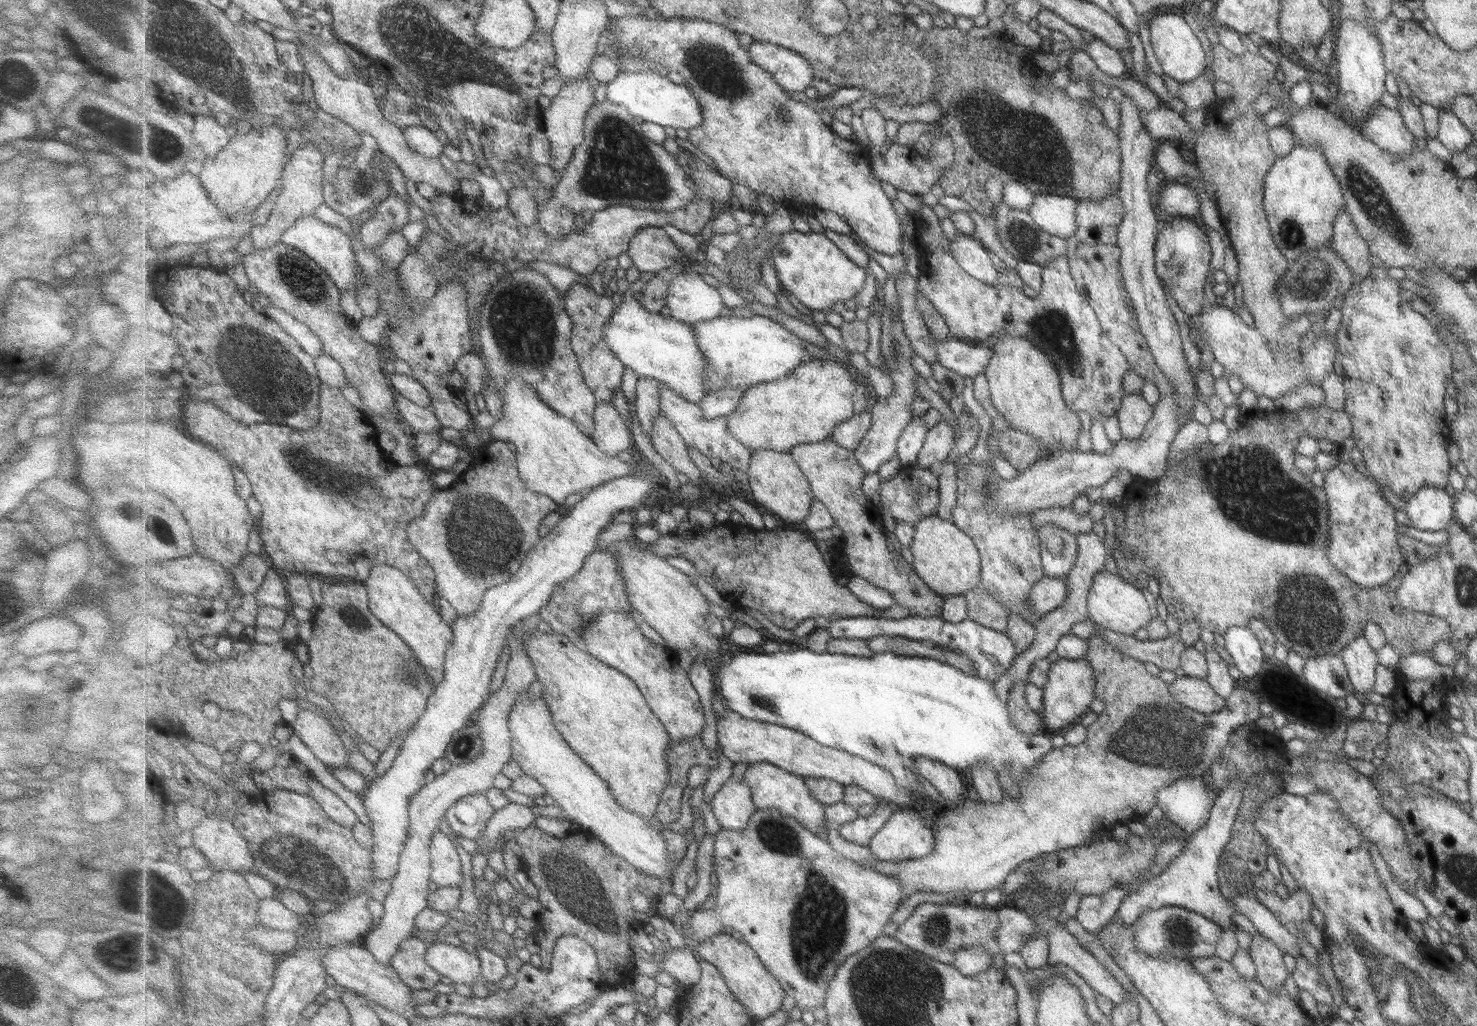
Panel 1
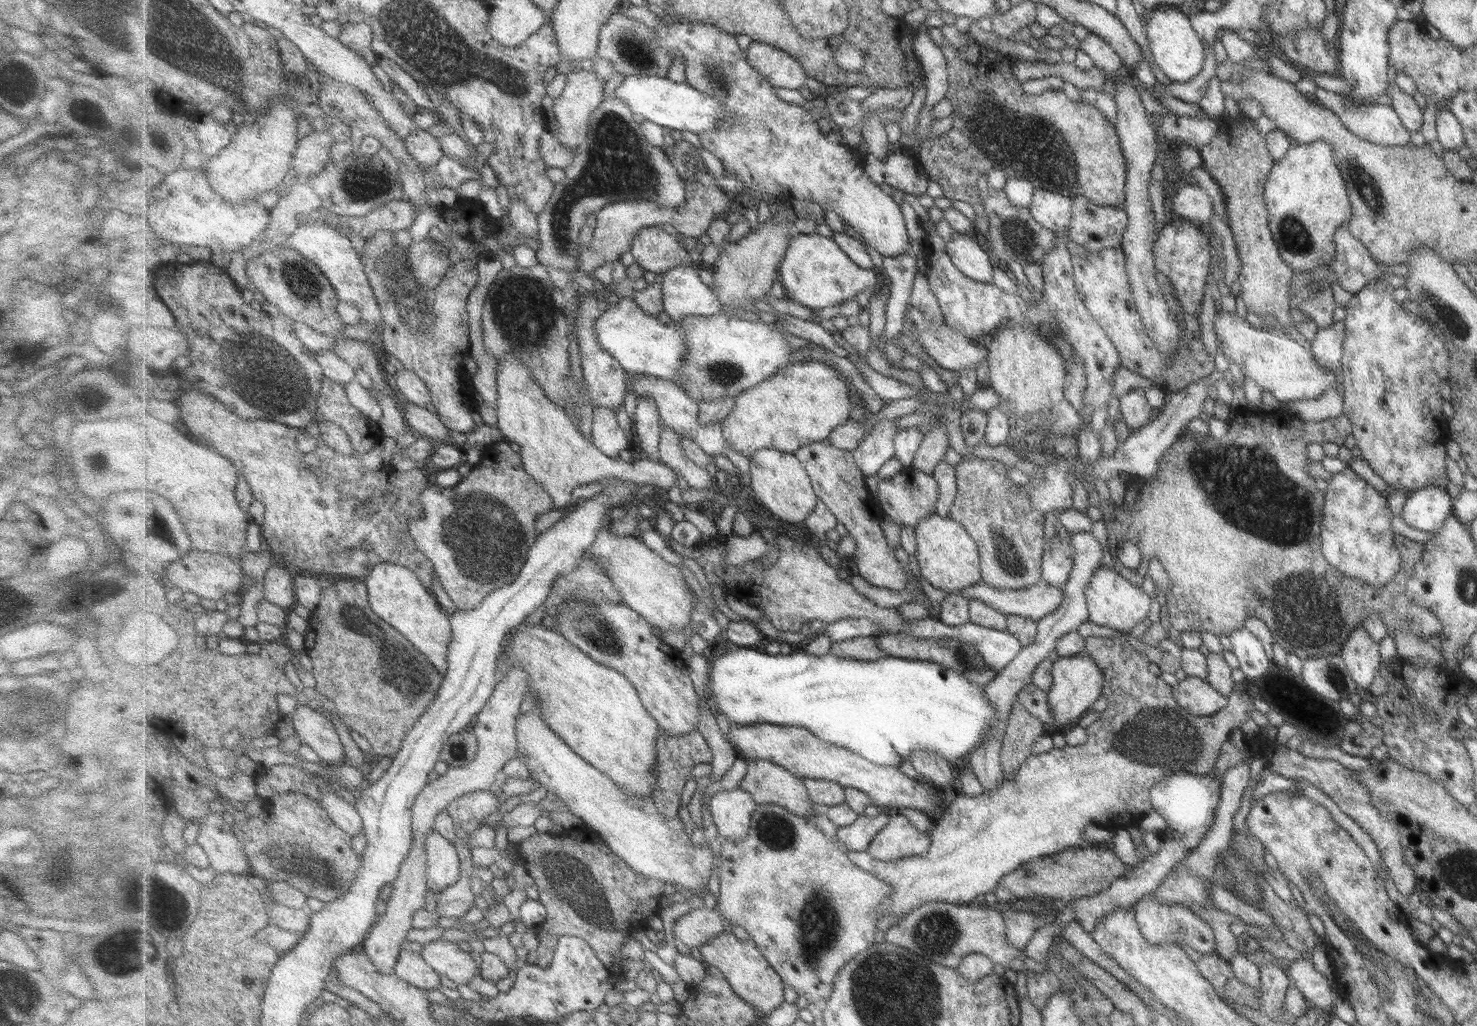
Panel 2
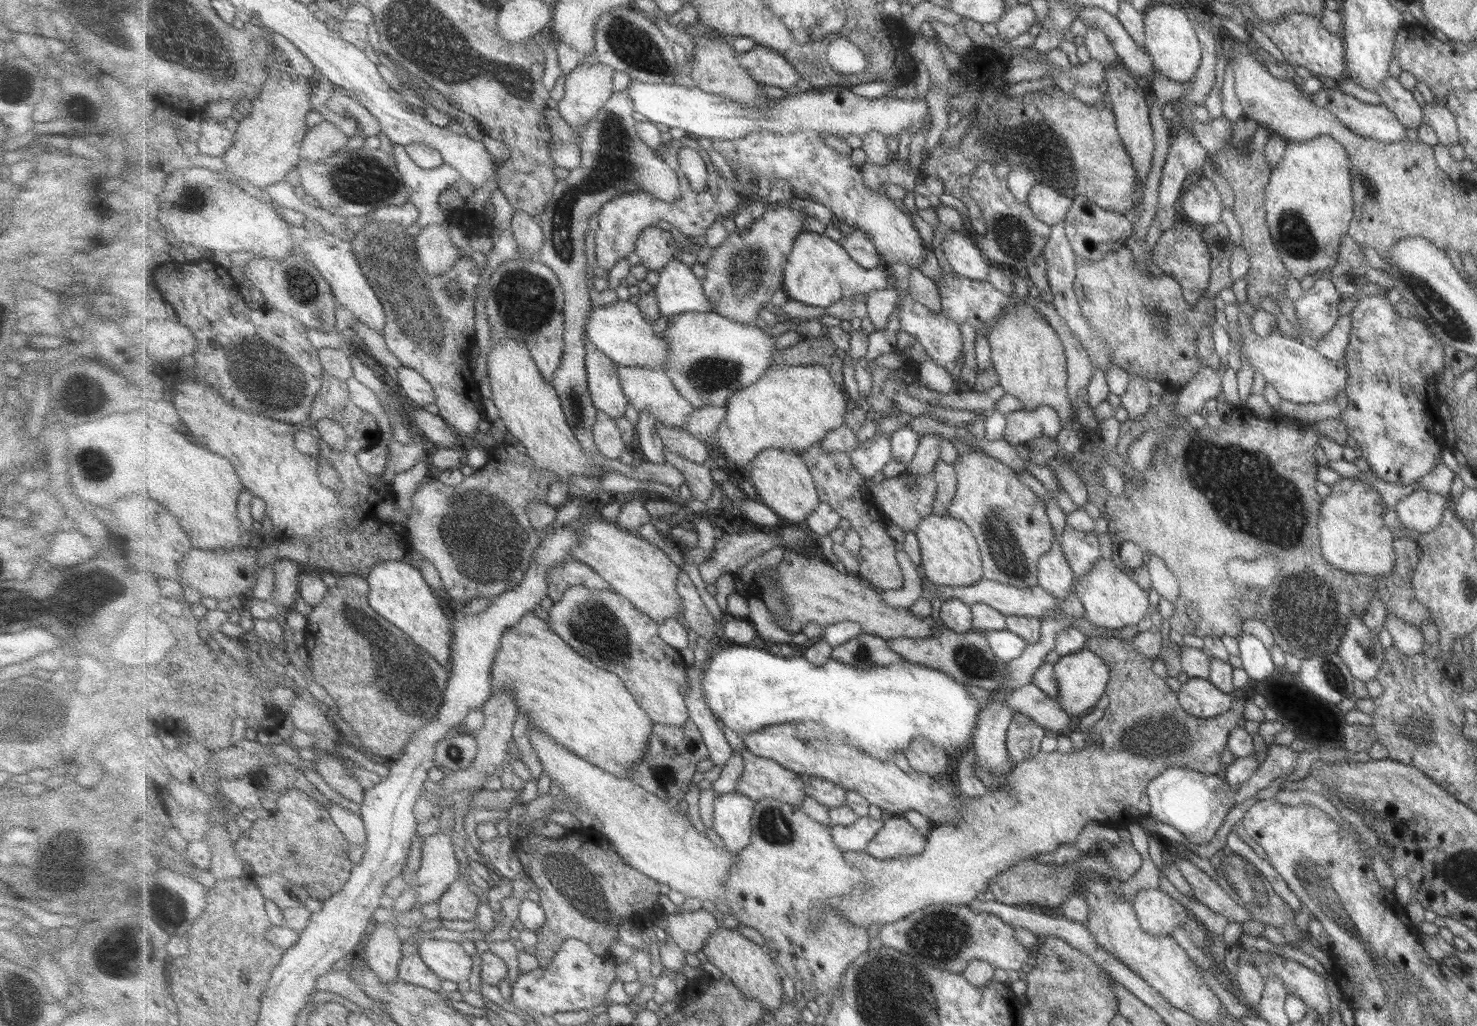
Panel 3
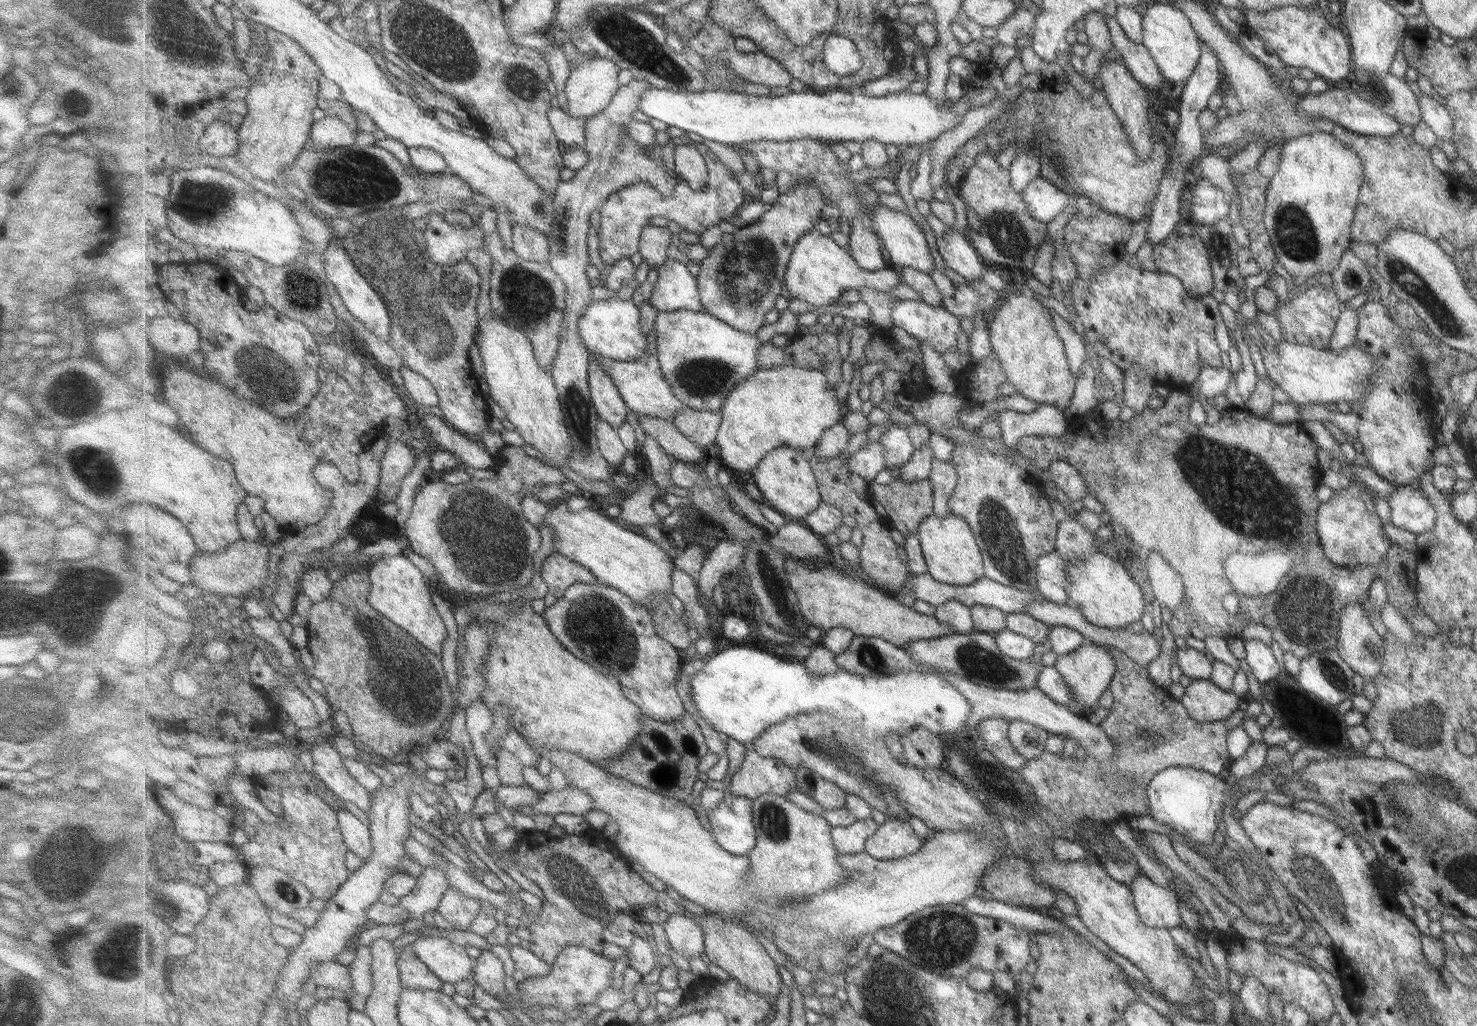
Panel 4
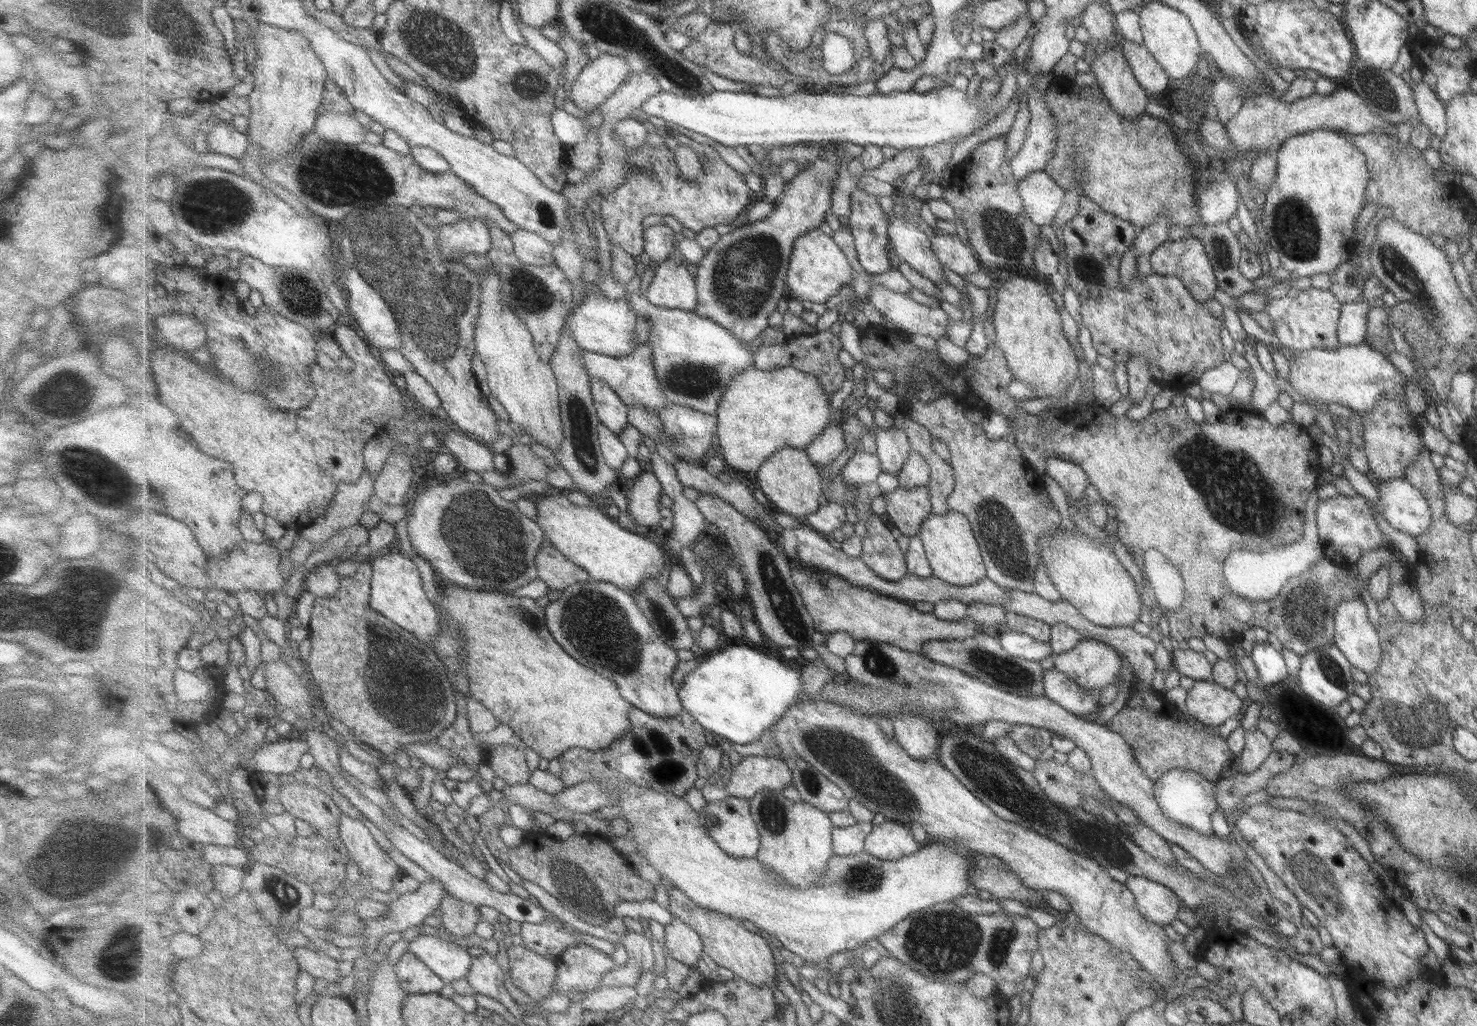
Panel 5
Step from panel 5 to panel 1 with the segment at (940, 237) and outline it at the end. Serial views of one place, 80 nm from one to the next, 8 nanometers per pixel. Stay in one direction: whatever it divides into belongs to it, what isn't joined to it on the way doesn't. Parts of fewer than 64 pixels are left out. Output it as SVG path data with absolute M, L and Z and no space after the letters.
M957 233L951 244L957 263L967 274L985 284L997 285L997 268L991 262L989 250L971 235Z

